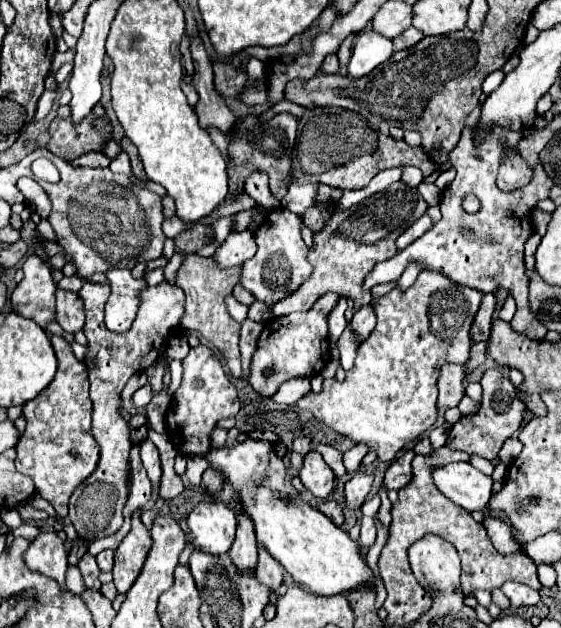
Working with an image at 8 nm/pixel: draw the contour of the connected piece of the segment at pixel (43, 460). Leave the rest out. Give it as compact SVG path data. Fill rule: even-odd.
M52 337L52 345L58 357L58 371L36 399L24 405L26 429L16 445L16 469L28 475L36 483L36 493L40 493L56 511L58 517L68 515L68 501L76 485L90 477L98 465L100 449L92 437L92 401L88 397L88 371L82 361L78 361L70 345L62 337Z

